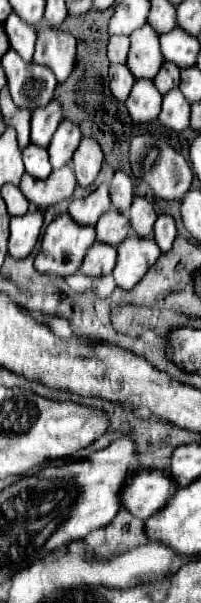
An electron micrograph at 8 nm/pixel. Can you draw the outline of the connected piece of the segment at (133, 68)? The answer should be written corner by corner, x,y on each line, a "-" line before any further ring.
148,23
130,35
130,51
126,65
134,79
156,77
162,65
162,53
158,51
158,35
154,35
154,29

